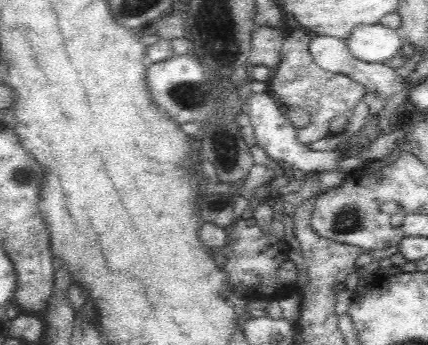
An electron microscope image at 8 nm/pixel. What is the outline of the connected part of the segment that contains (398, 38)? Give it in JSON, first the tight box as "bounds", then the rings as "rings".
{"bounds":[346,24,407,63],"rings":[[[381,24],[358,25],[346,40],[353,55],[369,63],[383,63],[407,51],[400,30]]]}

